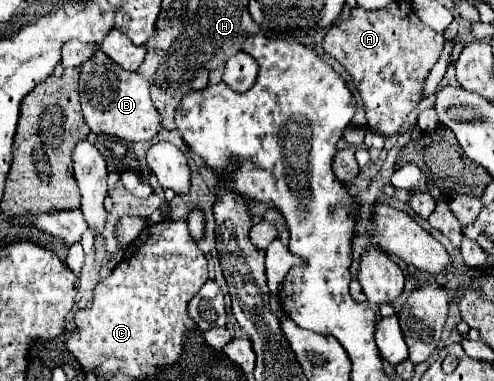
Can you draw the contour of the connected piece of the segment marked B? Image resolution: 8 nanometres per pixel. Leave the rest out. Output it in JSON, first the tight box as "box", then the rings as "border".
{"box":[80,48,162,142],"border":[[[98,48],[98,54],[80,68],[80,102],[88,128],[94,134],[116,136],[126,142],[156,140],[162,130],[162,118],[150,100],[148,88],[150,84],[140,74],[118,68],[118,64]]]}

